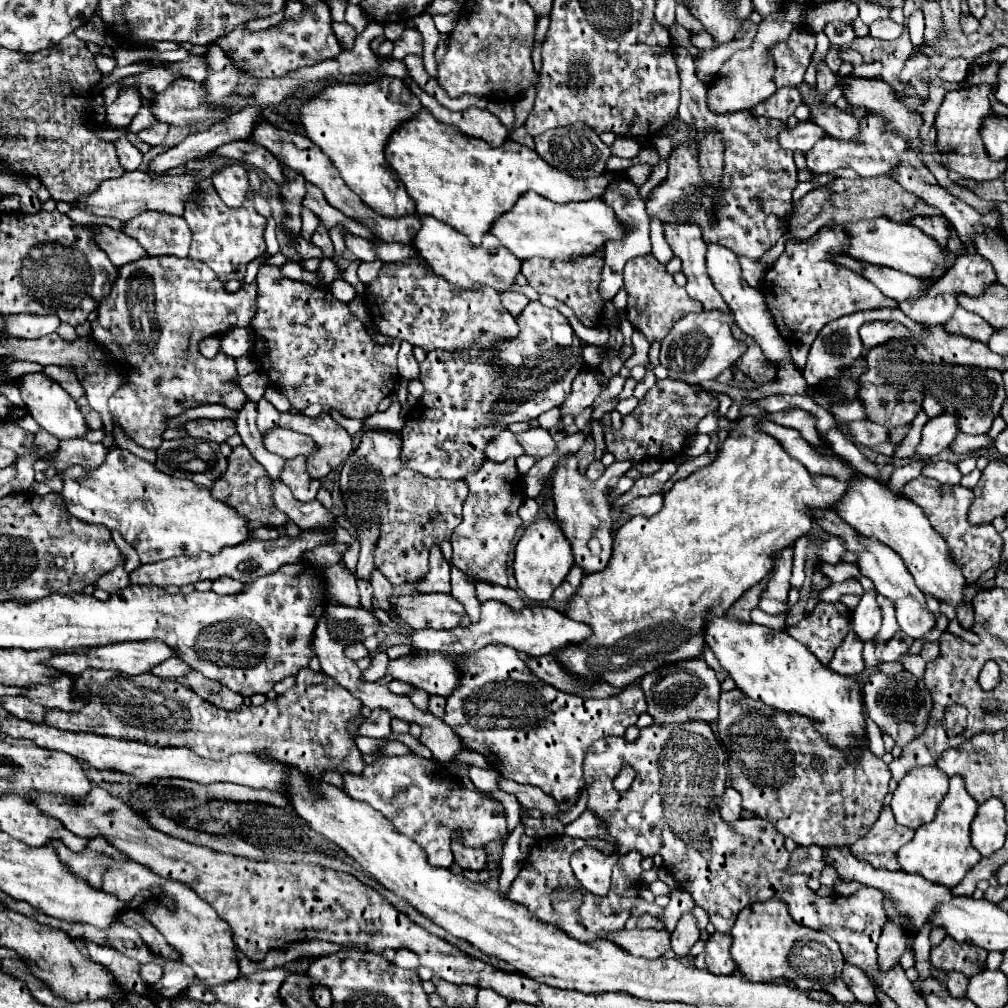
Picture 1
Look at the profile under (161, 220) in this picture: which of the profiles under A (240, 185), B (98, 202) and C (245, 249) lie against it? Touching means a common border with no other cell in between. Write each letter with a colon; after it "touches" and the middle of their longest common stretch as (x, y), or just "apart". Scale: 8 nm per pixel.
A: apart
B: touches (156, 210)
C: touches (191, 234)

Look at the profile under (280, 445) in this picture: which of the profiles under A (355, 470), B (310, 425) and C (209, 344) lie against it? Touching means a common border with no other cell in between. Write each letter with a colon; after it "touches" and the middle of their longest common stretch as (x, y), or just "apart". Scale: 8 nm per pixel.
A: apart
B: touches (303, 434)
C: apart

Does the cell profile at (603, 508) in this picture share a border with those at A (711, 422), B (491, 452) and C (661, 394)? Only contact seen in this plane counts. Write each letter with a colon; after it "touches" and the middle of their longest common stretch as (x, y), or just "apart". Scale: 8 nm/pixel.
A: apart
B: apart
C: touches (625, 460)

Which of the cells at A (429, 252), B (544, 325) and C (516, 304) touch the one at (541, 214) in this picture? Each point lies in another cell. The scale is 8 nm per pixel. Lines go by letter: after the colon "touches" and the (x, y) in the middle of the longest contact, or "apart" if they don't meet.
A: touches (505, 247)
B: apart
C: apart

